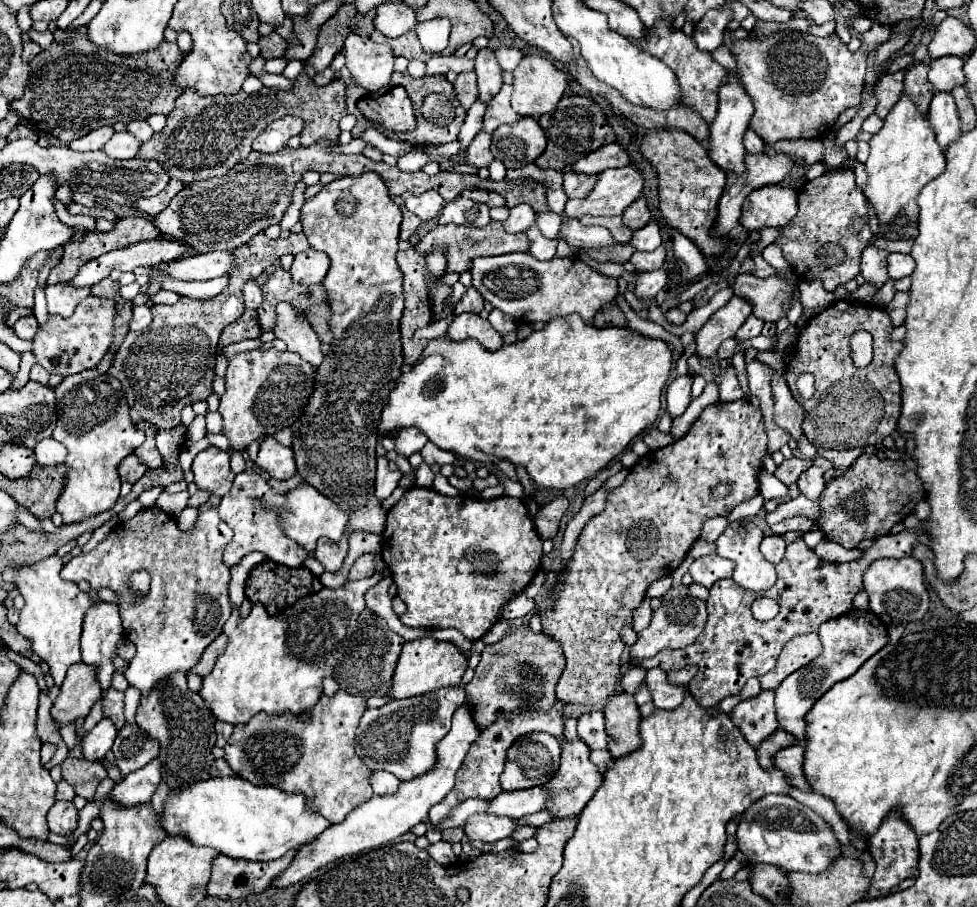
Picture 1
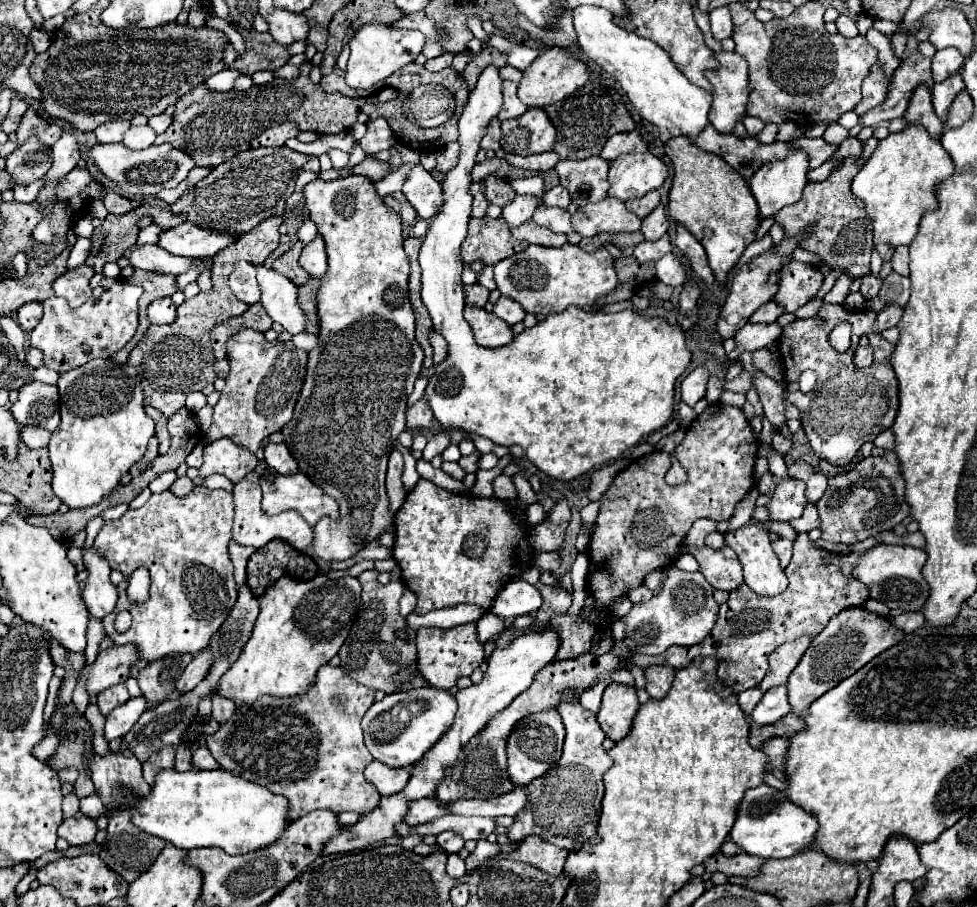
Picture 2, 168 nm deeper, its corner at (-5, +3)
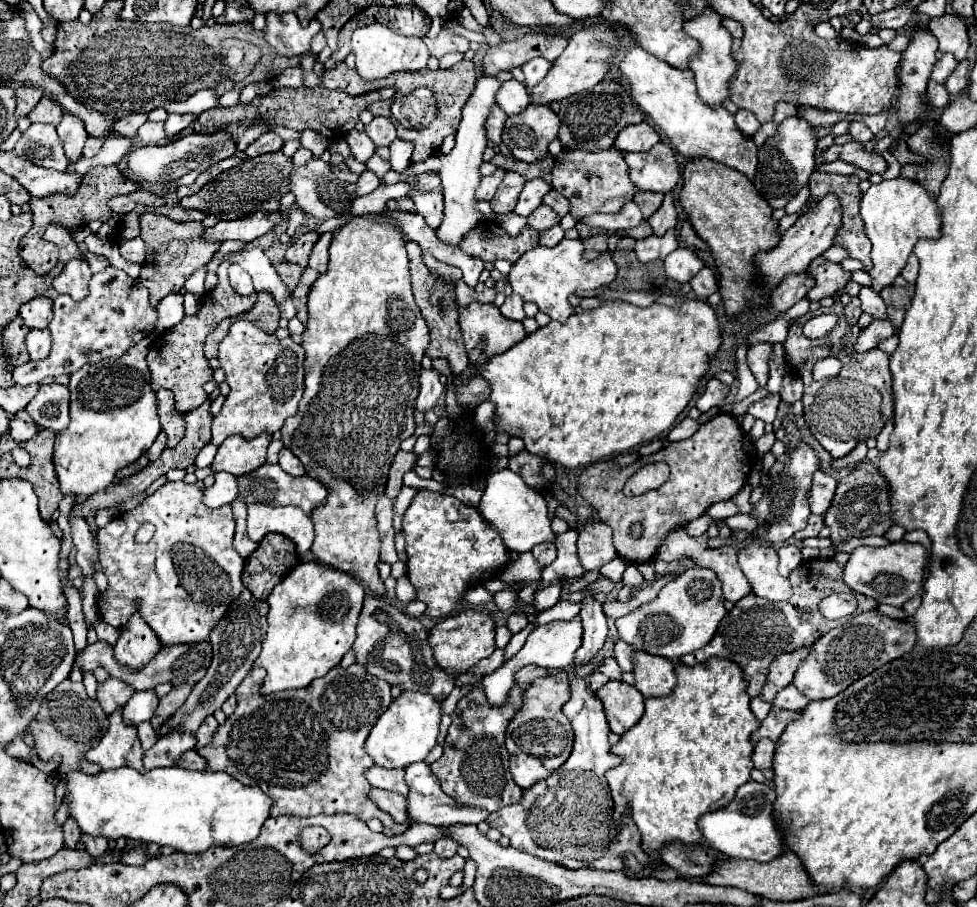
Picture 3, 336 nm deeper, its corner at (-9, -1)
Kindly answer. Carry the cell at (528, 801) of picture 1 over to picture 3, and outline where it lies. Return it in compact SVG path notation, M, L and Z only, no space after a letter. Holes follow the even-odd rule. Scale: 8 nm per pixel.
M420 761L406 767L406 785L410 787L410 797L406 797L406 813L410 813L412 823L428 823L428 825L456 825L456 823L480 823L486 821L488 811L476 809L476 807L464 807L458 805L454 799L450 799L438 785L438 779L430 771L430 767Z

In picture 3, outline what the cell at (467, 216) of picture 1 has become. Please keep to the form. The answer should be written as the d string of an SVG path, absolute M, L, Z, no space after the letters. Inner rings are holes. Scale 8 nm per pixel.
M496 169L496 173L488 175L488 177L482 177L478 189L476 189L476 199L484 199L484 201L490 201L500 185L500 181L504 179L504 169Z

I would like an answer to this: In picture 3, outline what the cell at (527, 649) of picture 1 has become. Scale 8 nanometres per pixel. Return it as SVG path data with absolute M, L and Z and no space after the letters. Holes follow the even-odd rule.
M522 609L514 611L510 617L508 617L506 626L510 630L512 627L512 635L517 634L528 625L528 619L526 619L526 613Z

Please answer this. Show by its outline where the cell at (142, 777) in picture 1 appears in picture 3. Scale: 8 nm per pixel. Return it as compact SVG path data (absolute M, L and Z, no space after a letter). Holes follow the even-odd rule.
M166 733L166 737L158 737L156 745L144 753L144 767L156 769L156 767L172 767L176 765L176 759L188 751L194 749L196 735L194 733Z

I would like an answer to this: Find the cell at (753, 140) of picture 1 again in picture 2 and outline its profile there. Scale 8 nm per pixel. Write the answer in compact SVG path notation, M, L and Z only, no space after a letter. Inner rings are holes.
M746 117L742 123L744 123L746 131L748 131L748 137L756 137L764 129L764 123L758 117Z

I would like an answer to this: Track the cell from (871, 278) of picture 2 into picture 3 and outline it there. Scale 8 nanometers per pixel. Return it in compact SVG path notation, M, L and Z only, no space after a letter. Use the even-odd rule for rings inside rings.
M862 287L858 299L862 301L862 311L868 313L872 319L886 319L886 303L872 287Z

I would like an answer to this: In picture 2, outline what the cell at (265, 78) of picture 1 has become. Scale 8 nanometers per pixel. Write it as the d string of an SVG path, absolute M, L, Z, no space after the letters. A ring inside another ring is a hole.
M224 69L224 71L216 73L216 75L212 75L206 81L206 85L208 85L208 89L214 89L214 91L230 91L240 75L242 73L236 71L236 69Z

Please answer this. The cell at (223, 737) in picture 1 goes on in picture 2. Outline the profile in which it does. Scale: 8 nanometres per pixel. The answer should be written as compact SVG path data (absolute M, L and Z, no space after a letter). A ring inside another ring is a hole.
M212 697L212 719L216 719L218 723L226 723L234 713L234 703L230 703L230 699L224 697Z

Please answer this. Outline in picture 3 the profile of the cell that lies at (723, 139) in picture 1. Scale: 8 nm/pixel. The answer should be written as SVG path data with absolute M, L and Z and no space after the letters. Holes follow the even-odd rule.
M704 9L700 15L696 15L694 19L688 19L684 21L684 29L686 33L696 39L700 43L700 51L690 59L690 71L694 73L696 77L696 87L698 87L698 95L710 105L710 107L716 107L716 105L722 105L728 97L730 97L730 77L734 75L736 71L736 61L732 59L732 53L730 53L730 45L732 45L732 37L730 33L726 31L726 27L722 25L722 15L718 15L714 9Z

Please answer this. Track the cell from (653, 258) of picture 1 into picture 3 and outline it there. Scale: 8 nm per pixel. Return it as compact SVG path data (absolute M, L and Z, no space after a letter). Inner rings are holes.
M672 229L672 231L664 233L662 237L658 237L658 235L650 235L650 237L638 239L634 251L636 251L638 261L648 263L648 261L664 259L664 257L670 255L676 247L678 247L678 239L676 239L676 231Z

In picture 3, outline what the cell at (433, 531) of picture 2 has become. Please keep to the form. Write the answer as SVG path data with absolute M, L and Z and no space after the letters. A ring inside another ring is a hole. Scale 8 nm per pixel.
M420 489L404 513L402 533L408 553L408 579L418 593L418 601L428 607L426 617L440 619L460 609L460 597L468 587L480 585L508 563L508 549L478 509L428 489Z

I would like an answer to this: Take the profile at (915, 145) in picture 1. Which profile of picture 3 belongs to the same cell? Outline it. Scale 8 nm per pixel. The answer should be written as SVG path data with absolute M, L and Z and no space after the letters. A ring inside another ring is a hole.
M890 179L880 185L872 185L860 203L860 217L868 239L872 241L872 289L880 293L886 285L892 285L894 279L904 269L908 255L912 253L918 239L938 239L940 237L940 217L936 201L924 191L922 185L910 179Z

